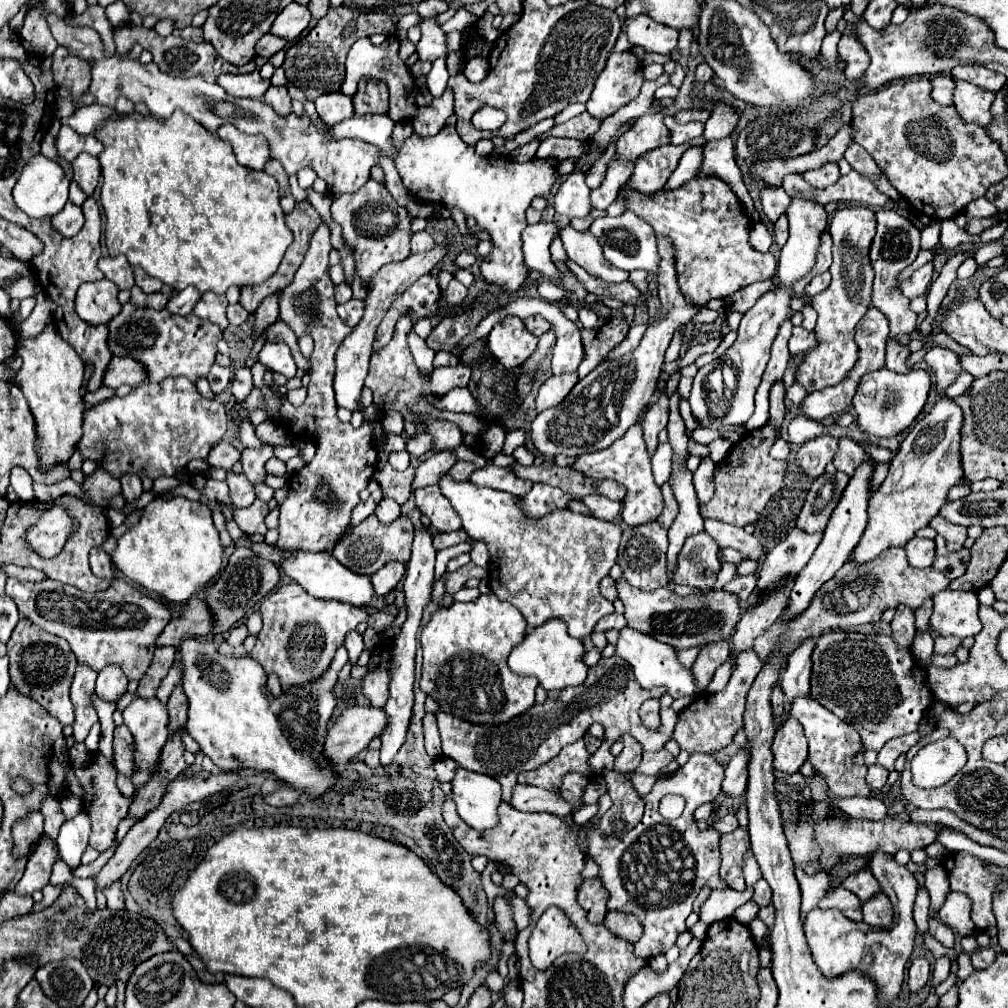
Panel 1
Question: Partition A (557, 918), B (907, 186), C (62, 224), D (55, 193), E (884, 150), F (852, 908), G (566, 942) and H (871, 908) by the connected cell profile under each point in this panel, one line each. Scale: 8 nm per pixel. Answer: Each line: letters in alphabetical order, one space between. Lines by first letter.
A G
B E
C
D
F
H

